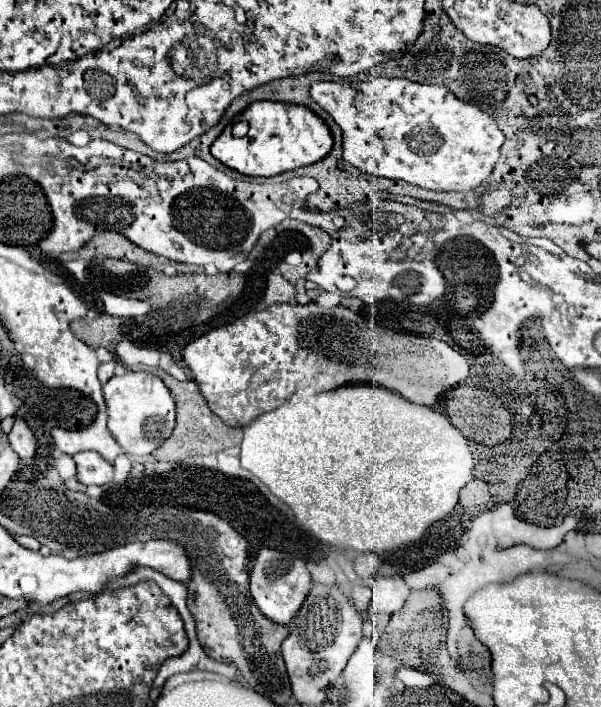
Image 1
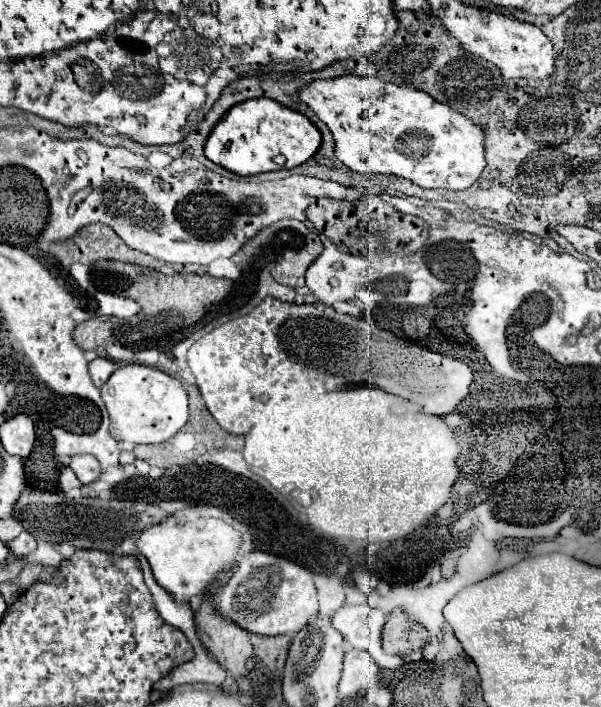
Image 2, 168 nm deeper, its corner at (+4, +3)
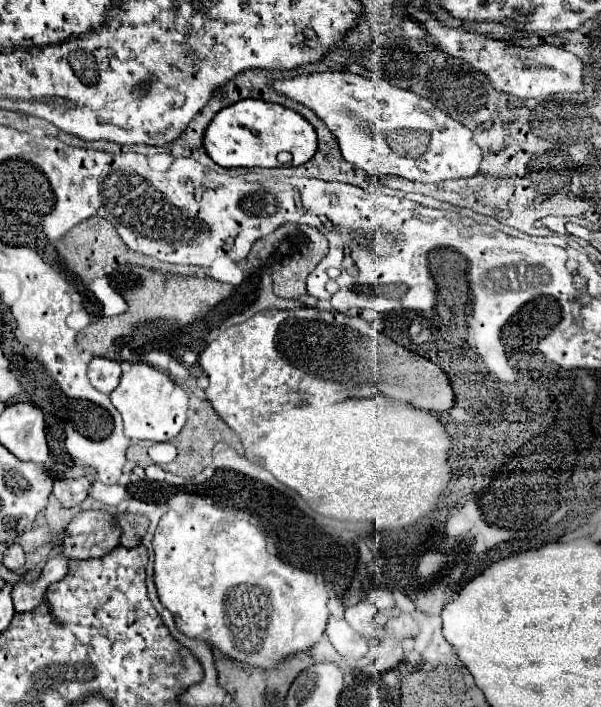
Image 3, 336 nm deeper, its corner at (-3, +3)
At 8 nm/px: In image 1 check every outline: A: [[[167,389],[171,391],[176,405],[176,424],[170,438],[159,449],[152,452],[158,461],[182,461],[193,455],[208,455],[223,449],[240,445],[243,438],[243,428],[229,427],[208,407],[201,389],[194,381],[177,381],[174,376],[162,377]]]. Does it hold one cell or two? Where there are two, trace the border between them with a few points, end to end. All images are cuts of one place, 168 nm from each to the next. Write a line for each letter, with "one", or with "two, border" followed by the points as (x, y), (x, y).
A: one

